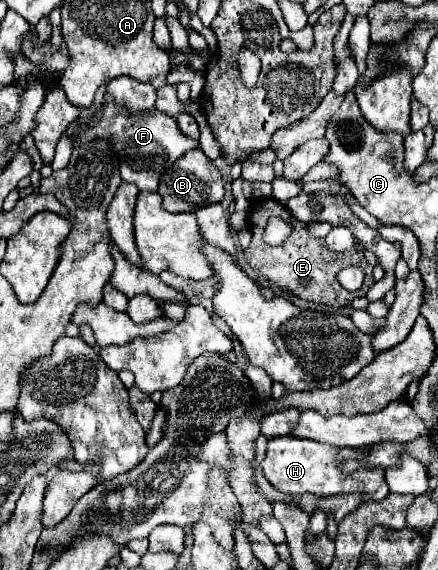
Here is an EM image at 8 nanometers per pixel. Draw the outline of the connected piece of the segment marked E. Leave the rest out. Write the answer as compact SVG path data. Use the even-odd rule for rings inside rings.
M272 198L256 200L252 204L252 210L250 210L250 230L252 230L252 242L250 242L248 250L244 252L248 264L252 268L256 268L260 276L264 276L266 280L274 282L276 286L280 286L284 290L290 290L298 298L304 298L304 300L310 300L310 302L316 302L316 304L330 304L330 306L338 308L338 306L348 306L358 296L366 296L368 288L374 284L372 264L364 258L362 252L332 252L332 250L328 250L324 240L310 236L306 232L306 228L304 228L304 222L296 220L288 212L286 206L282 206L280 202L276 202ZM272 216L278 216L278 218L286 220L292 226L292 232L290 232L288 240L282 242L280 246L270 246L270 244L266 244L262 240L262 232L264 232L266 224L268 224L268 220ZM346 266L358 266L358 268L364 270L366 278L364 278L362 288L350 292L344 286L340 286L340 282L336 280L336 274L342 268L346 268Z

